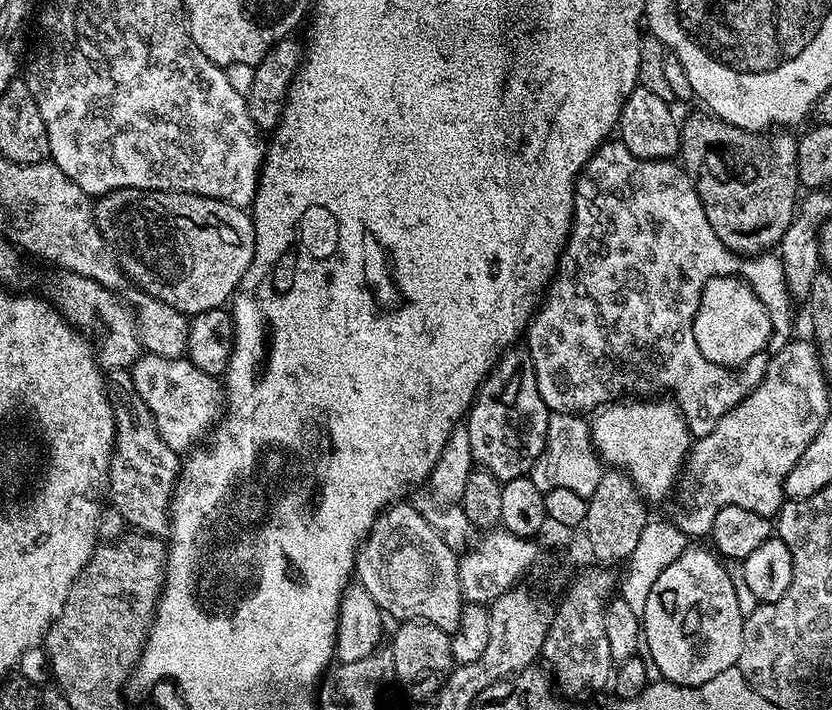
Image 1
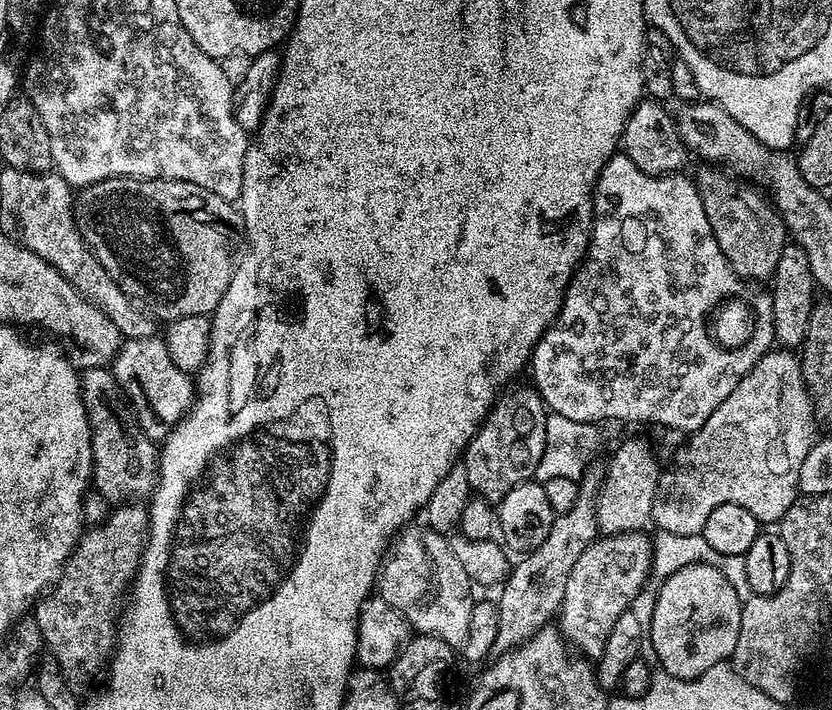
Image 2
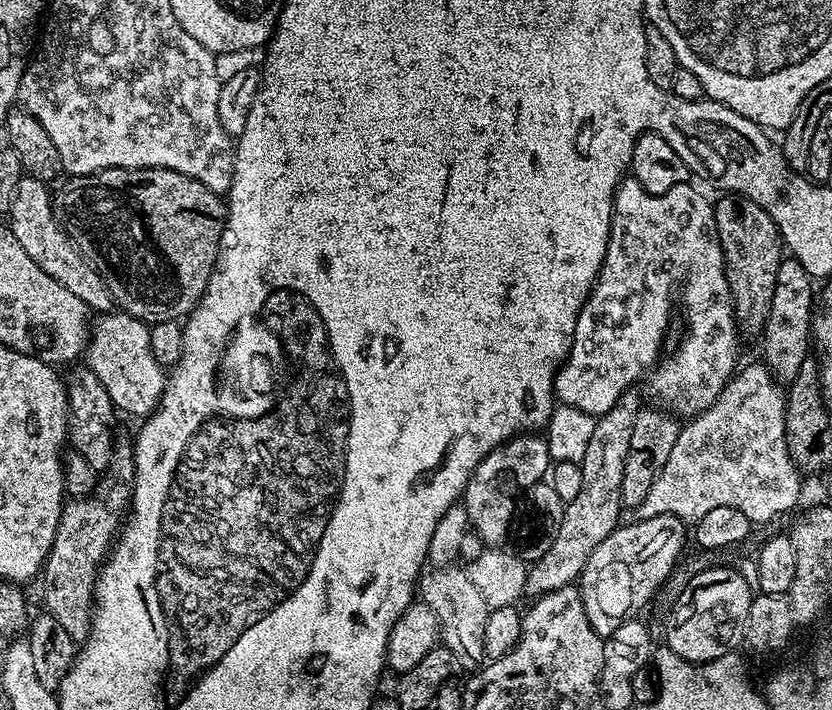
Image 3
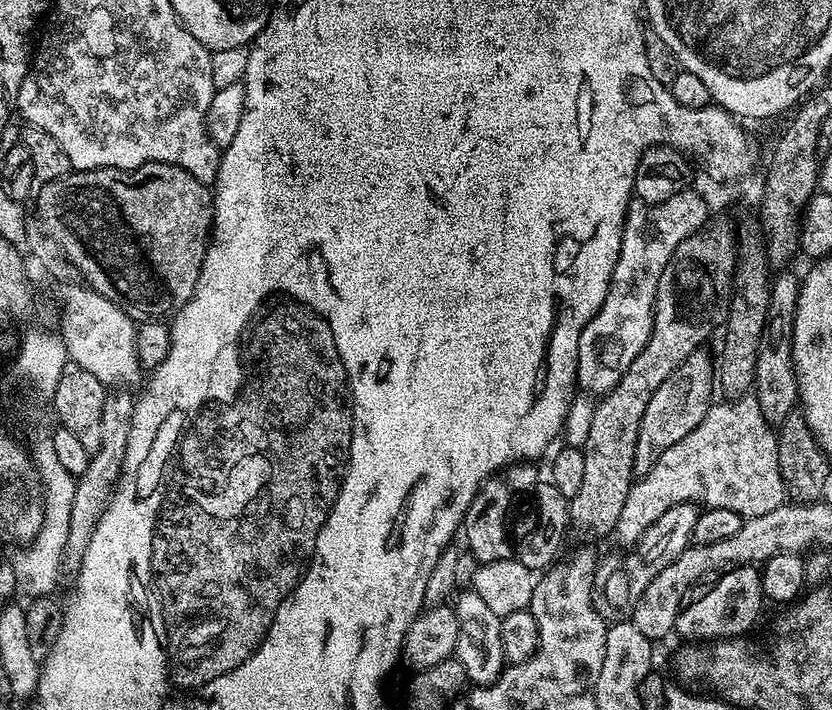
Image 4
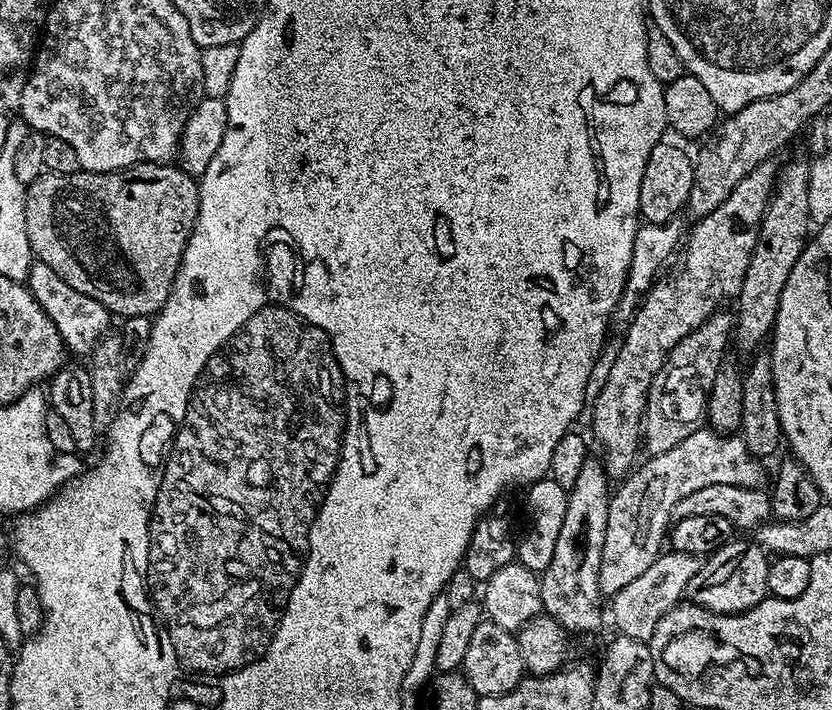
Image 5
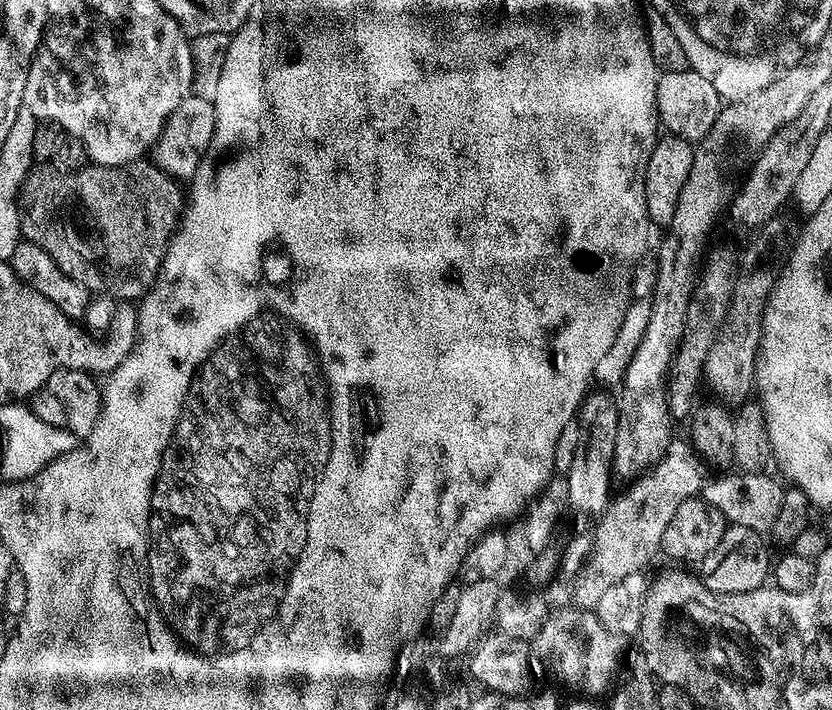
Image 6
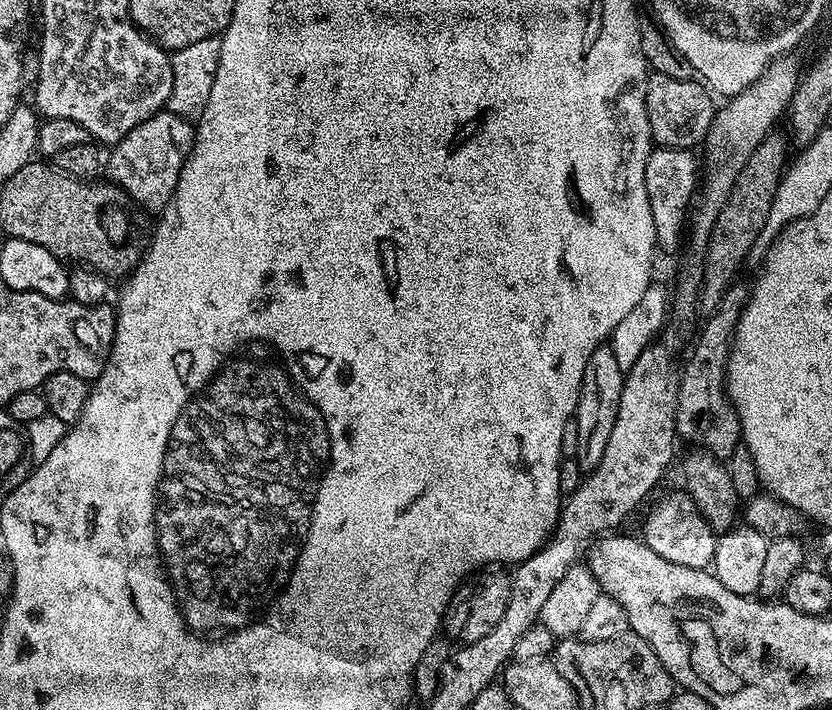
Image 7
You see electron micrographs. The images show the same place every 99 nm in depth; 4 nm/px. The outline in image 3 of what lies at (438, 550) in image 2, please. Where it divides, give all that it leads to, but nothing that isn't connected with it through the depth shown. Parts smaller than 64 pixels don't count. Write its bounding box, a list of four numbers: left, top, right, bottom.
[418,567,490,661]

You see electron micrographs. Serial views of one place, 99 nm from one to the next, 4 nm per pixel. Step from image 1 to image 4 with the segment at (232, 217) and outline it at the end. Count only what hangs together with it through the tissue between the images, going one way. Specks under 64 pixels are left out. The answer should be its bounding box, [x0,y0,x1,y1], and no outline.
[35,162,212,322]

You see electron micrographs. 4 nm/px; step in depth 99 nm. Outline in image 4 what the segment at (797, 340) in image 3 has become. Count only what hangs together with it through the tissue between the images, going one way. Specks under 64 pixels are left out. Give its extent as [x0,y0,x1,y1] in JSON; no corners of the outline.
[754,270,801,426]

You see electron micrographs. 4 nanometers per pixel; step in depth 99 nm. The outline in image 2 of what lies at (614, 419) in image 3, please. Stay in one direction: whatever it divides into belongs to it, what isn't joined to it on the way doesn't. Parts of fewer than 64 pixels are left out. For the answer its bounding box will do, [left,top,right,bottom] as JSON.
[492,470,602,654]

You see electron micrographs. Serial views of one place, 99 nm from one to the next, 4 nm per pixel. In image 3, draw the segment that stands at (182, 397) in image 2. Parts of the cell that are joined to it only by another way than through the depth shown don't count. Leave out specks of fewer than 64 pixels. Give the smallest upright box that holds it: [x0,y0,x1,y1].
[86,310,166,418]

